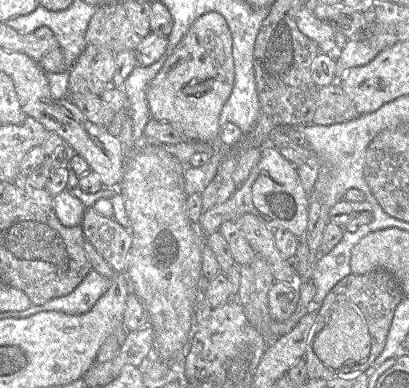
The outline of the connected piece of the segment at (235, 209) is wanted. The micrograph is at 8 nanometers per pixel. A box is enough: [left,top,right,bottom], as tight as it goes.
[199,145,308,239]

